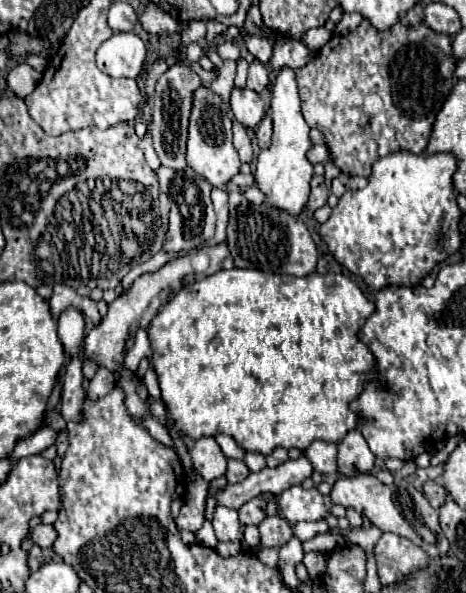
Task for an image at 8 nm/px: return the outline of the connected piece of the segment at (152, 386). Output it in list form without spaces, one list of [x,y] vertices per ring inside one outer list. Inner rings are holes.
[[[149,366],[149,370],[145,372],[145,386],[147,386],[147,392],[149,392],[149,398],[153,398],[155,402],[159,402],[159,404],[163,404],[163,400],[161,400],[161,390],[159,390],[159,382],[157,382],[157,374],[155,374],[155,370]]]

